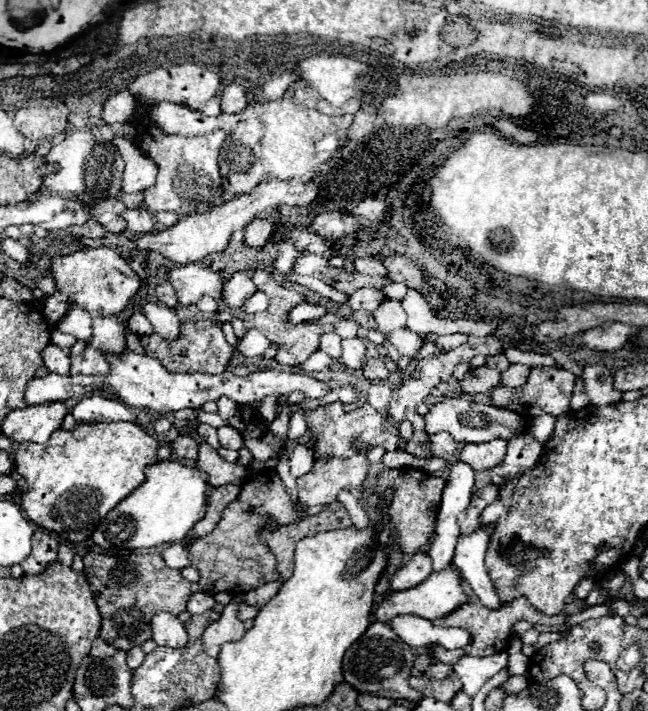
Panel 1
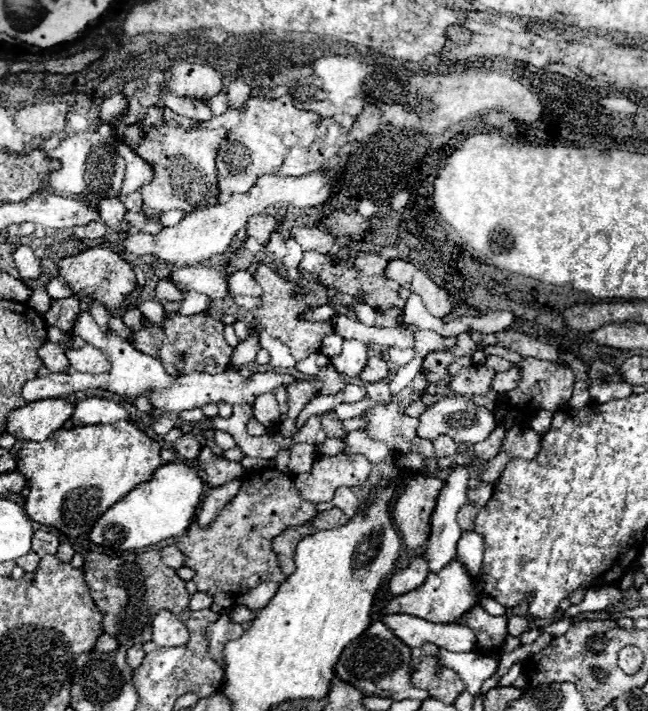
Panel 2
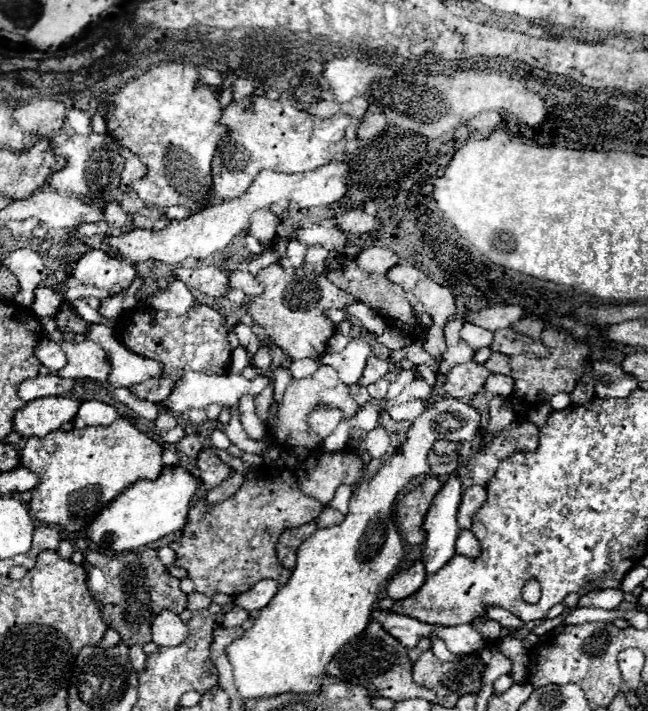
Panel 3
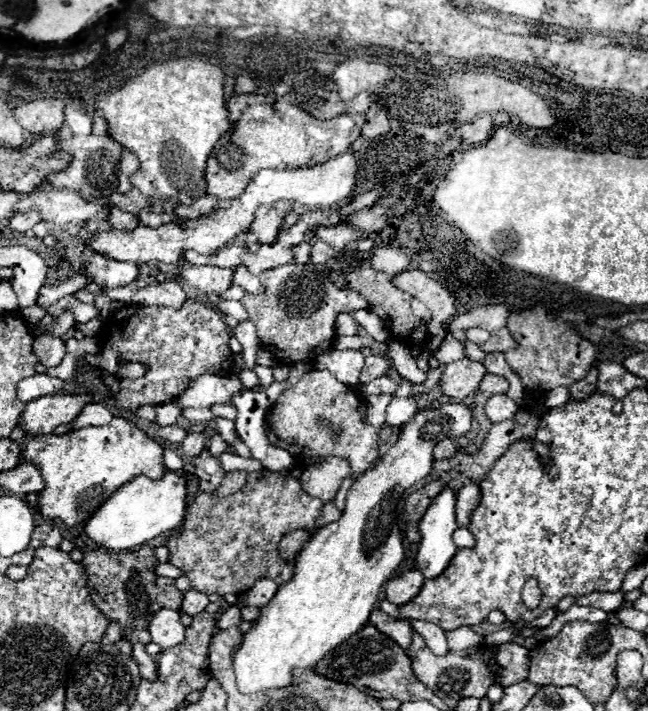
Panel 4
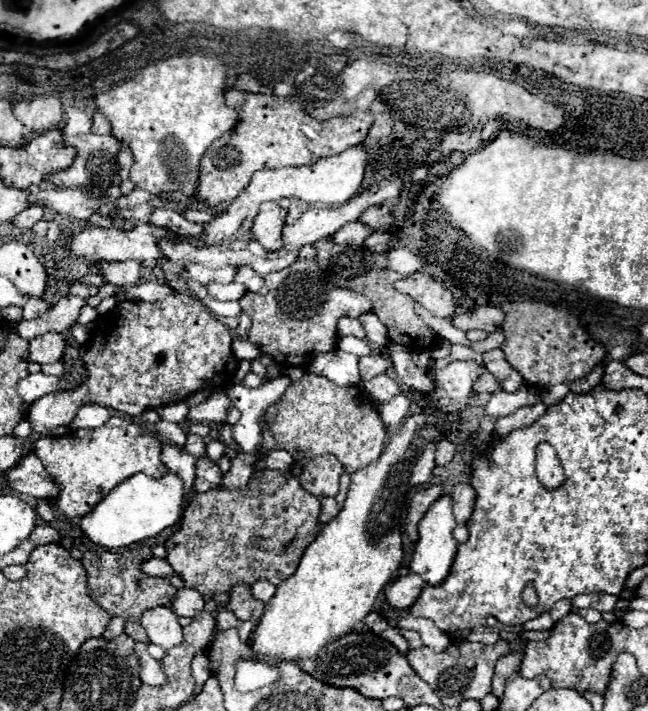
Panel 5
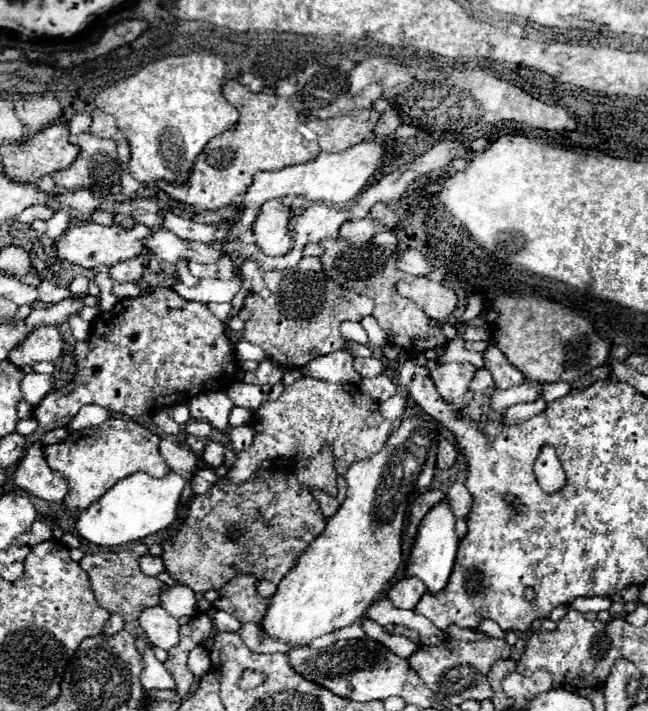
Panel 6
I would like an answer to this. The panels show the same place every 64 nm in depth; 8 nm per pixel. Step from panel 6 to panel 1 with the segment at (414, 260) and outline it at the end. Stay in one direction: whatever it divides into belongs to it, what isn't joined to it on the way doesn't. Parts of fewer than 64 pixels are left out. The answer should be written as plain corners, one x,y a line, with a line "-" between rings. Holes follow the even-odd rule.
368,256
368,258
358,258
354,262
356,272
367,275
380,275
386,276
388,270
386,270
383,262

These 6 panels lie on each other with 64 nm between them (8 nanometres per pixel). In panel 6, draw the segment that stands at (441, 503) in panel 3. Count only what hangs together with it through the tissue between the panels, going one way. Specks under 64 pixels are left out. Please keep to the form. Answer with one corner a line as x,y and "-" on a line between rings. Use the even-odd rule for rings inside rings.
444,500
442,504
430,508
430,512
422,518
422,524
418,526
418,536
410,550
410,558
406,562
406,576
416,576
418,580
422,580
428,592
440,592
450,578
456,550
458,550
458,536
454,532
454,524
456,518
450,512
448,500

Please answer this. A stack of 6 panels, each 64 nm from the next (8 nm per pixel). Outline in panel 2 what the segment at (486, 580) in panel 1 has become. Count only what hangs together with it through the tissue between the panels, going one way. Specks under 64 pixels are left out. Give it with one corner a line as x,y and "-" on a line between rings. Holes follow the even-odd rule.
462,532
456,548
456,558
464,564
470,576
480,576
484,554
484,538
478,532
-
480,596
480,602
482,602
484,610
486,610
486,612
490,612
490,614
494,614
494,616
496,616
496,614
500,616
502,612
506,612
506,608
504,608
504,606
500,606
500,604
498,604
494,598
490,598
490,596

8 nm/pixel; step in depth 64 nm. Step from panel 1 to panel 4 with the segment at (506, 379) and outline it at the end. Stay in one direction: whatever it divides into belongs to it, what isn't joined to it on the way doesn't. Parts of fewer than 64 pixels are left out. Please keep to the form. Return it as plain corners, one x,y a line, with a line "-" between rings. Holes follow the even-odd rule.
486,374
480,386
482,392
490,392
490,394
506,394
508,388
510,388
508,380
502,380
502,376
494,376
494,374

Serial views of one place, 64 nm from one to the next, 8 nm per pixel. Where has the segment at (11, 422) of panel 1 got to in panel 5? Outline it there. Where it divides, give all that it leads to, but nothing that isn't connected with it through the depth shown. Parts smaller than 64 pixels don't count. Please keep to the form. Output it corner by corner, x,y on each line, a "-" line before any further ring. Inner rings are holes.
174,294
168,300
154,304
118,302
114,310
98,316
98,326
92,330
88,346
80,348
80,358
88,368
88,380
76,390
42,396
42,400
28,406
24,418
32,424
34,432
46,436
46,432
52,432
58,426
68,426
70,420
74,420
78,408
86,404
102,404
134,416
144,408
160,408
164,404
182,402
188,398
188,394
202,386
202,380
210,380
216,386
230,384
238,366
230,344
230,328
212,316
202,302
186,294

